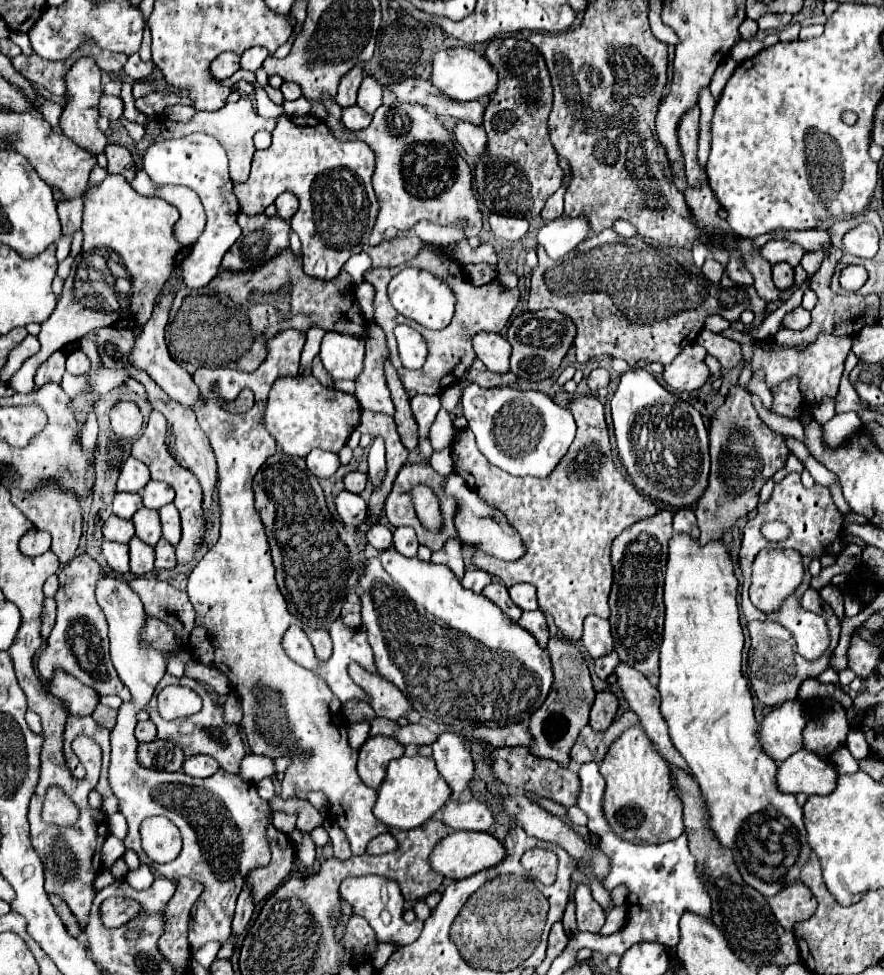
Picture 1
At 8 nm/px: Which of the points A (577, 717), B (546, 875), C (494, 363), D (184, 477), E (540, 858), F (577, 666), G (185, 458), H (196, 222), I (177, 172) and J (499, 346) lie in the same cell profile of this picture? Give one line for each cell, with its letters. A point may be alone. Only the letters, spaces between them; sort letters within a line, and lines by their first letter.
A F
B E
C J
D
G
H
I

